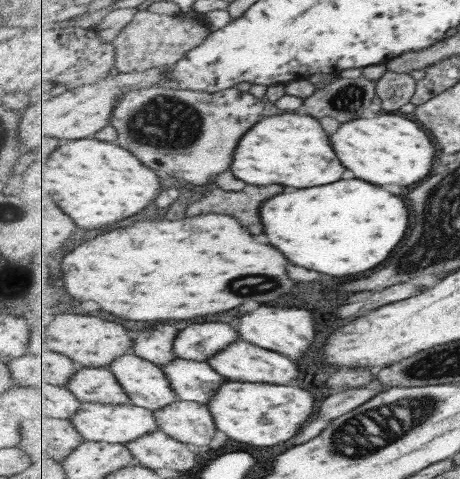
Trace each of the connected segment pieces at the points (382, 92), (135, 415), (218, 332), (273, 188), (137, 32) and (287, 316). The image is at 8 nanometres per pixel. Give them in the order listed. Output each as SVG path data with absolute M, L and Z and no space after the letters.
M386 70L377 82L377 97L381 106L389 113L398 114L399 110L412 102L416 93L416 81L409 74Z
M84 402L79 411L70 419L72 426L83 436L85 441L106 442L109 444L127 445L141 436L158 431L155 421L155 411L139 405L129 404L101 404Z
M225 322L191 324L175 337L175 352L179 358L208 361L239 338L237 330Z
M271 184L271 186L247 186L243 192L230 192L219 188L212 189L209 193L201 195L199 202L191 202L187 207L189 216L205 214L205 212L217 212L217 214L229 214L233 218L241 218L241 226L247 228L251 234L261 234L263 224L259 220L259 206L283 192L283 186Z
M137 12L133 20L122 28L113 39L116 46L115 66L123 74L129 72L145 72L151 68L163 68L165 74L173 72L177 62L205 40L209 39L215 28L198 18L184 18L183 16L167 16L155 12Z
M261 306L255 312L247 312L239 318L239 334L246 341L259 345L261 348L271 348L275 352L290 356L297 360L305 356L317 338L317 322L309 310L295 310L295 308L273 308Z

